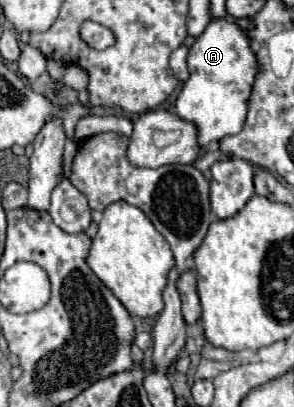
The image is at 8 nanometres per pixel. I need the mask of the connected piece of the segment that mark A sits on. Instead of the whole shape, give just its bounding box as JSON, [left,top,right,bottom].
[173,19,259,147]

